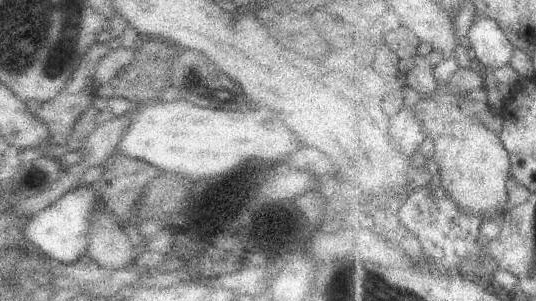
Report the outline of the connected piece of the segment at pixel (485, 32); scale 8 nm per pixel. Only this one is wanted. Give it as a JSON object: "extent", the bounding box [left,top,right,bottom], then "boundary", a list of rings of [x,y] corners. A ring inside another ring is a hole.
{"extent":[467,16,516,68],"boundary":[[[475,16],[467,43],[472,44],[471,54],[482,66],[488,68],[504,67],[511,64],[516,44],[497,20]]]}

